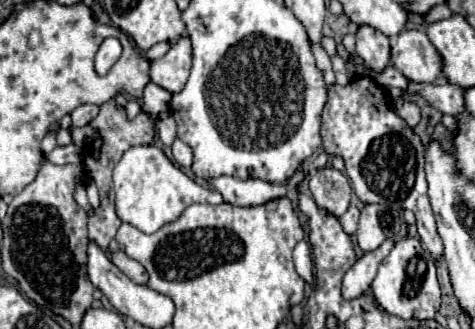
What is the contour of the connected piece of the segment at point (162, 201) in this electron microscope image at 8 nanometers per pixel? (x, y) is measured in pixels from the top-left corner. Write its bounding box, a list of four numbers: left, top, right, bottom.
[114,145,222,233]

